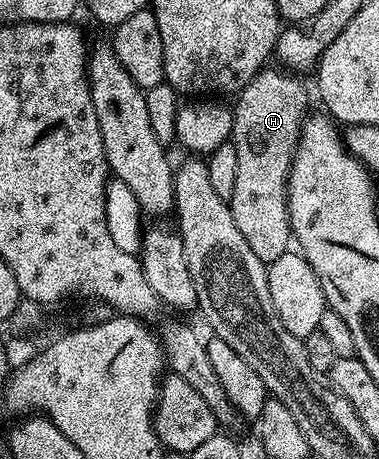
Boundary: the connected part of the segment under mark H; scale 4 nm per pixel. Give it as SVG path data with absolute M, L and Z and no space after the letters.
M264 67L234 98L230 140L237 147L237 180L229 202L233 219L253 255L264 263L281 259L292 248L291 220L287 206L287 180L299 134L308 116L307 89L296 74Z

